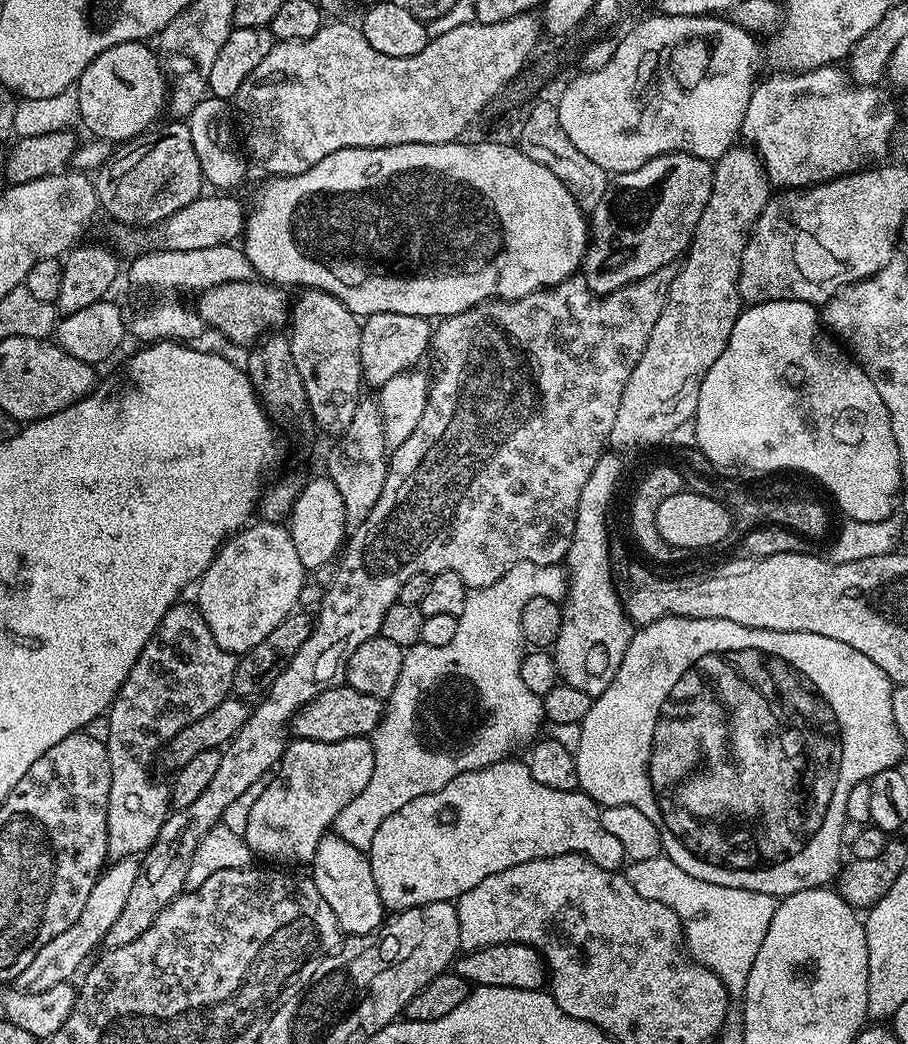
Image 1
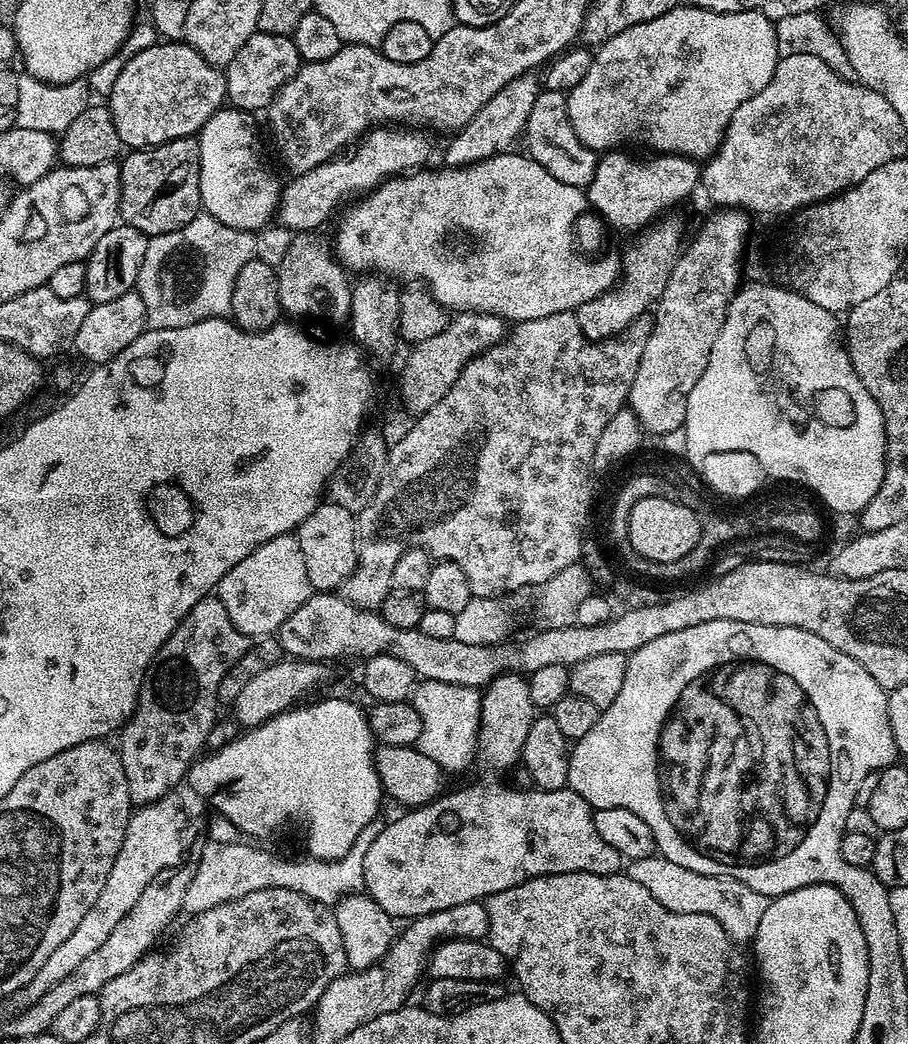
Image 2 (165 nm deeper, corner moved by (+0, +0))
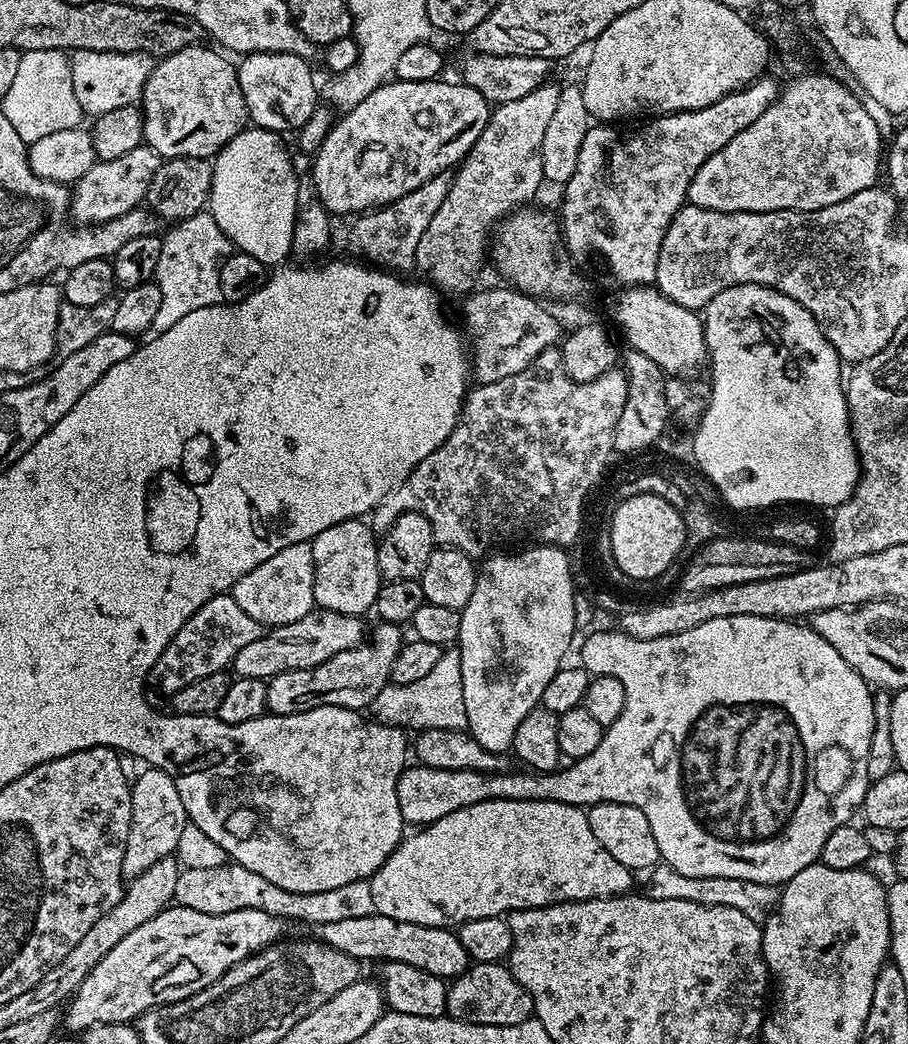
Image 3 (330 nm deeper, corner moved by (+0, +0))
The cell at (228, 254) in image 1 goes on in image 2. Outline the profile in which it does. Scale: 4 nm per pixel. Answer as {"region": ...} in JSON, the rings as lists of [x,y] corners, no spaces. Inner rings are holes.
{"region":[[[205,212],[178,230],[149,237],[135,285],[146,305],[147,329],[177,329],[225,317],[238,273],[257,255],[256,239],[255,233],[234,230]]]}

